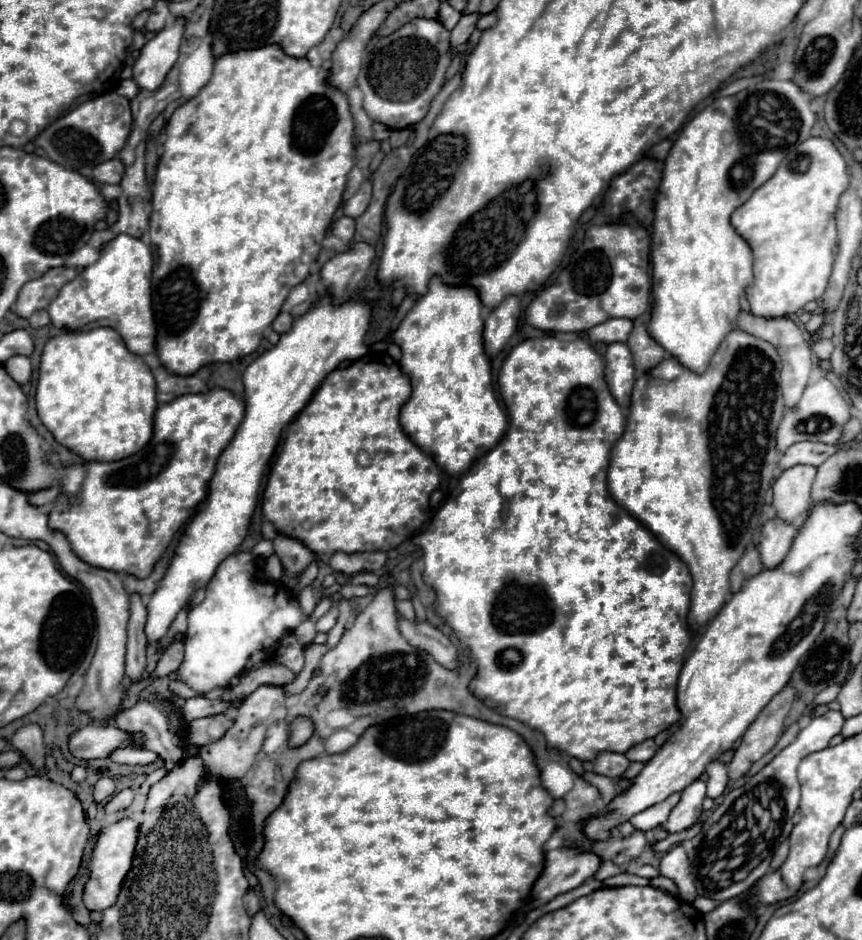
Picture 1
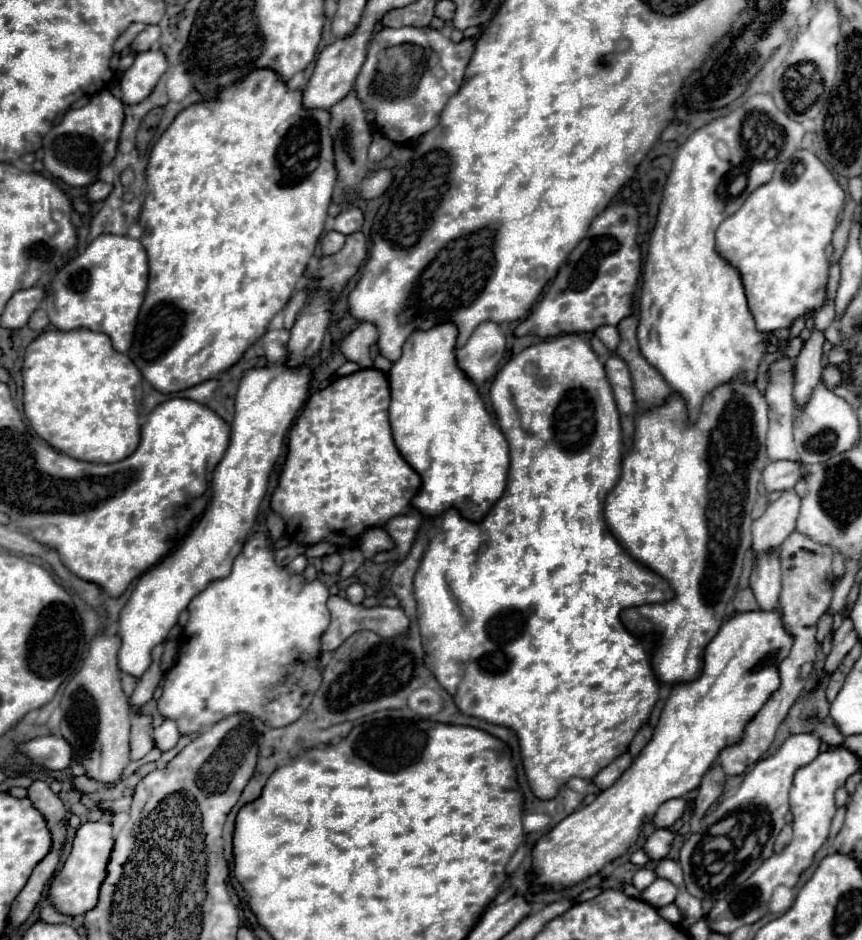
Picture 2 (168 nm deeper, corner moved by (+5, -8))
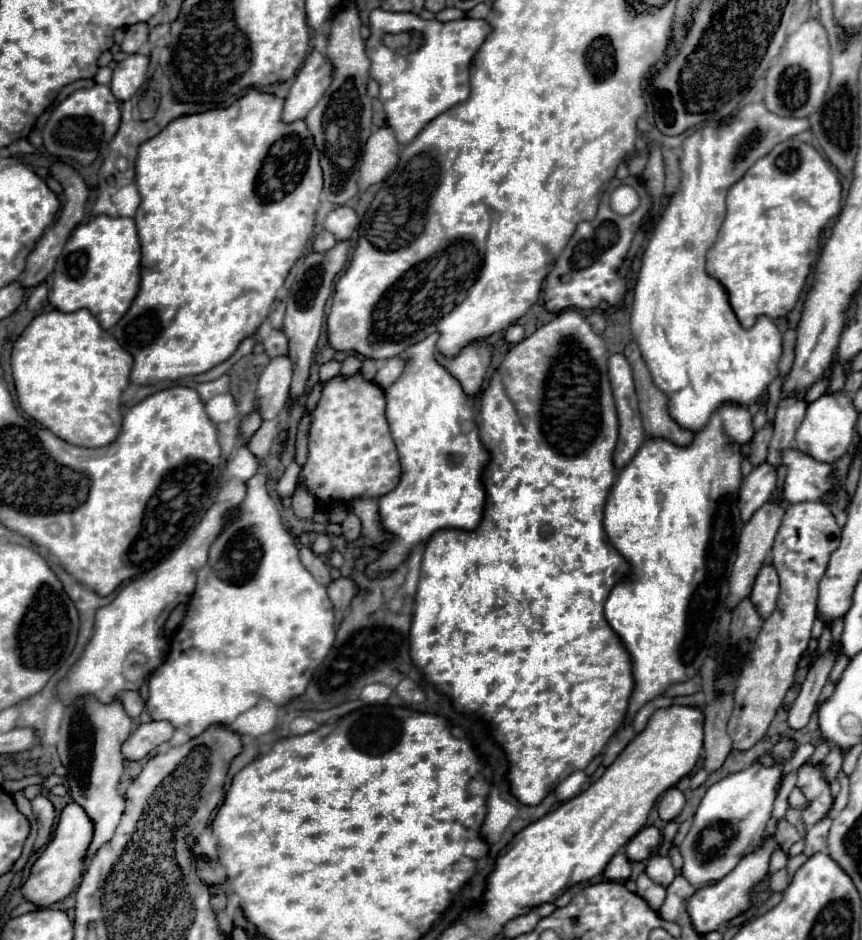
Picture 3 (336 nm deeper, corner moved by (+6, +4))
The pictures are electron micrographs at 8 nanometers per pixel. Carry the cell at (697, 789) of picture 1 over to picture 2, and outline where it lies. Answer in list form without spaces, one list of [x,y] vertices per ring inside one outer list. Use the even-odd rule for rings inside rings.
[[[656,829],[656,831],[646,839],[646,843],[644,843],[642,849],[646,851],[646,855],[648,855],[652,861],[662,861],[662,859],[668,855],[674,837],[676,837],[676,835],[670,833],[668,829]]]

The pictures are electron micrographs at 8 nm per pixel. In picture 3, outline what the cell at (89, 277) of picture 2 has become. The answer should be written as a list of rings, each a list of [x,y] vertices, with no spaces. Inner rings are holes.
[[[99,215],[91,223],[79,225],[71,233],[69,241],[65,243],[63,253],[59,255],[53,273],[47,277],[49,303],[63,313],[71,313],[79,309],[87,309],[93,315],[97,313],[97,321],[101,323],[101,327],[113,329],[119,323],[119,319],[127,313],[127,307],[131,307],[139,291],[139,279],[141,279],[141,245],[139,245],[135,221],[129,217]]]

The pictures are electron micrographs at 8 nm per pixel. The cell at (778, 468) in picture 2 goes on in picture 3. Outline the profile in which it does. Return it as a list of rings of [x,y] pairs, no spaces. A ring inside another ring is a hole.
[[[761,463],[743,479],[743,491],[739,493],[739,507],[743,521],[747,521],[767,499],[771,499],[777,483],[777,469],[771,463]]]

